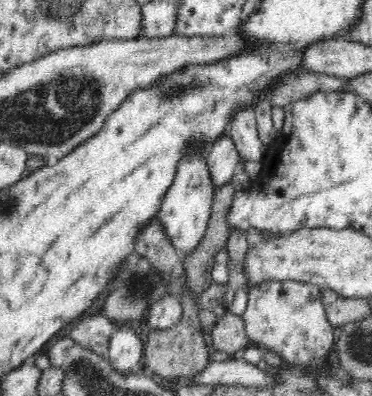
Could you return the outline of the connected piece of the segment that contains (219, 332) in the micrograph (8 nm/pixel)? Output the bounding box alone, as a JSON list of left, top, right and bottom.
[212,313,251,356]

